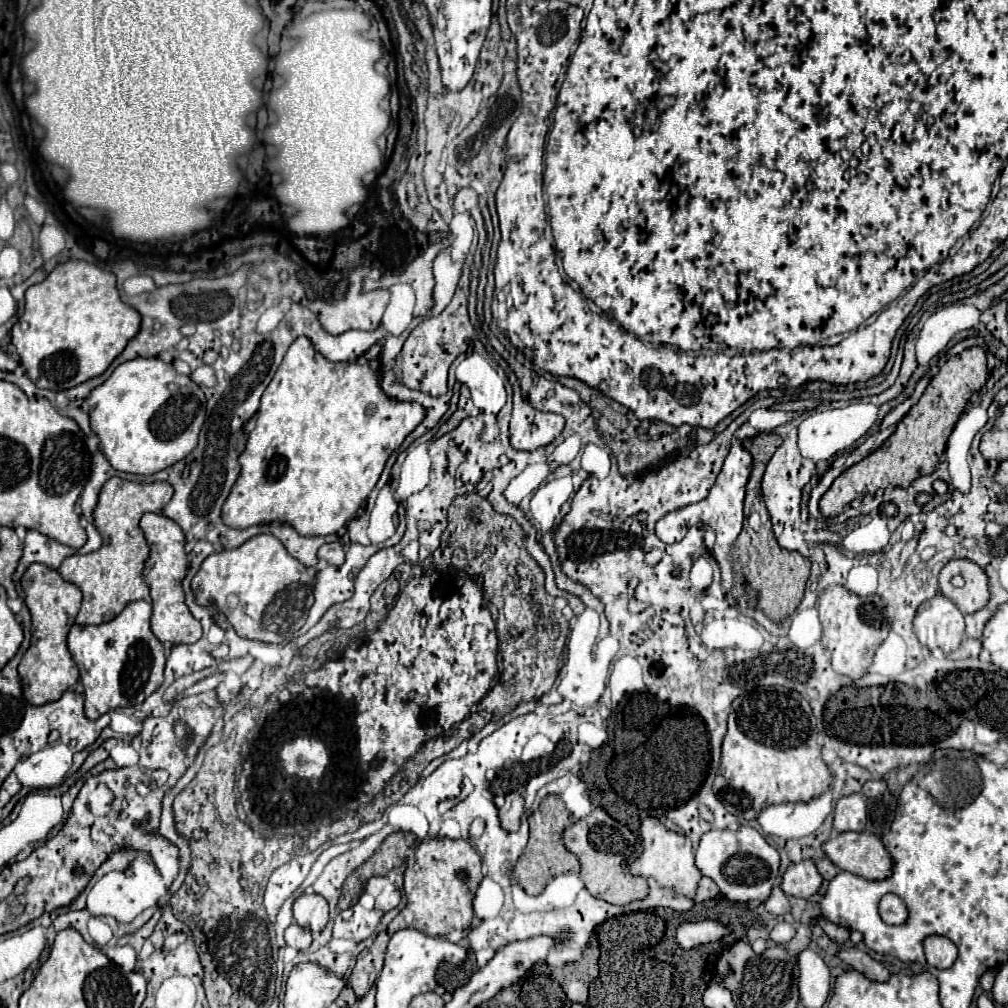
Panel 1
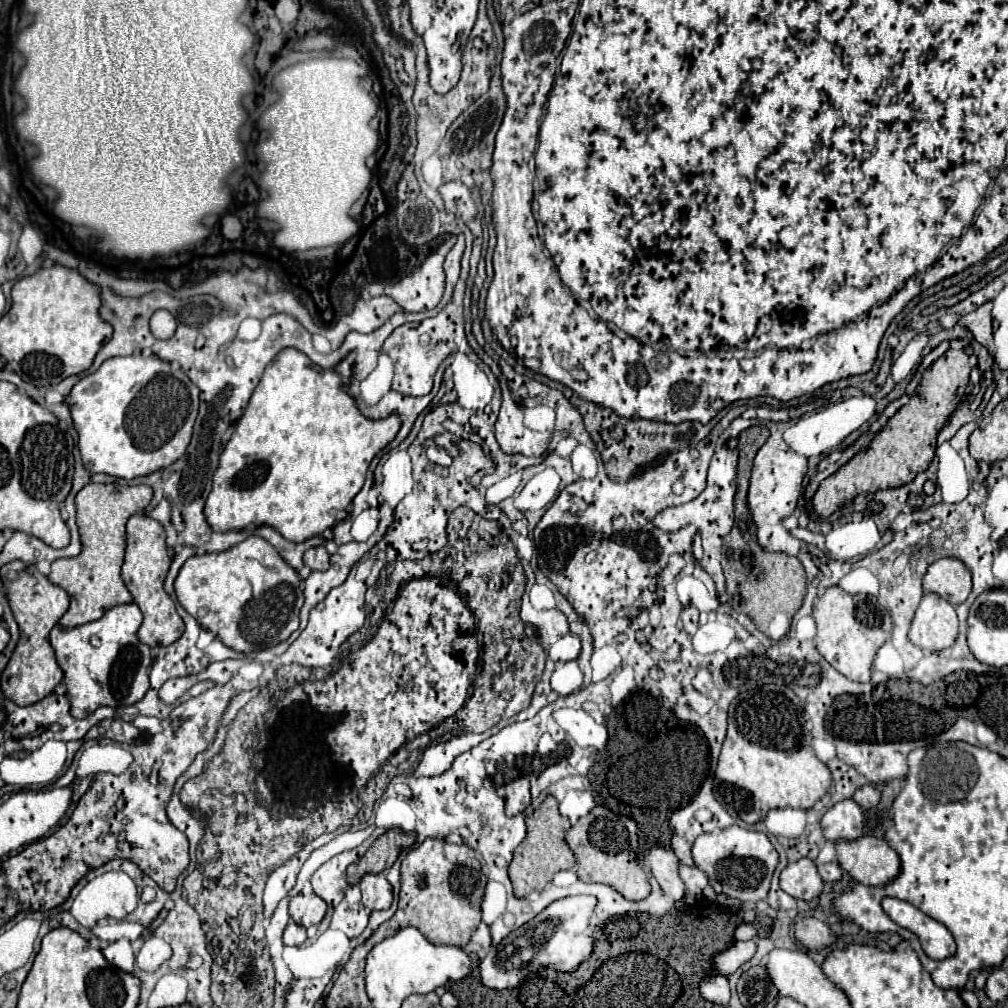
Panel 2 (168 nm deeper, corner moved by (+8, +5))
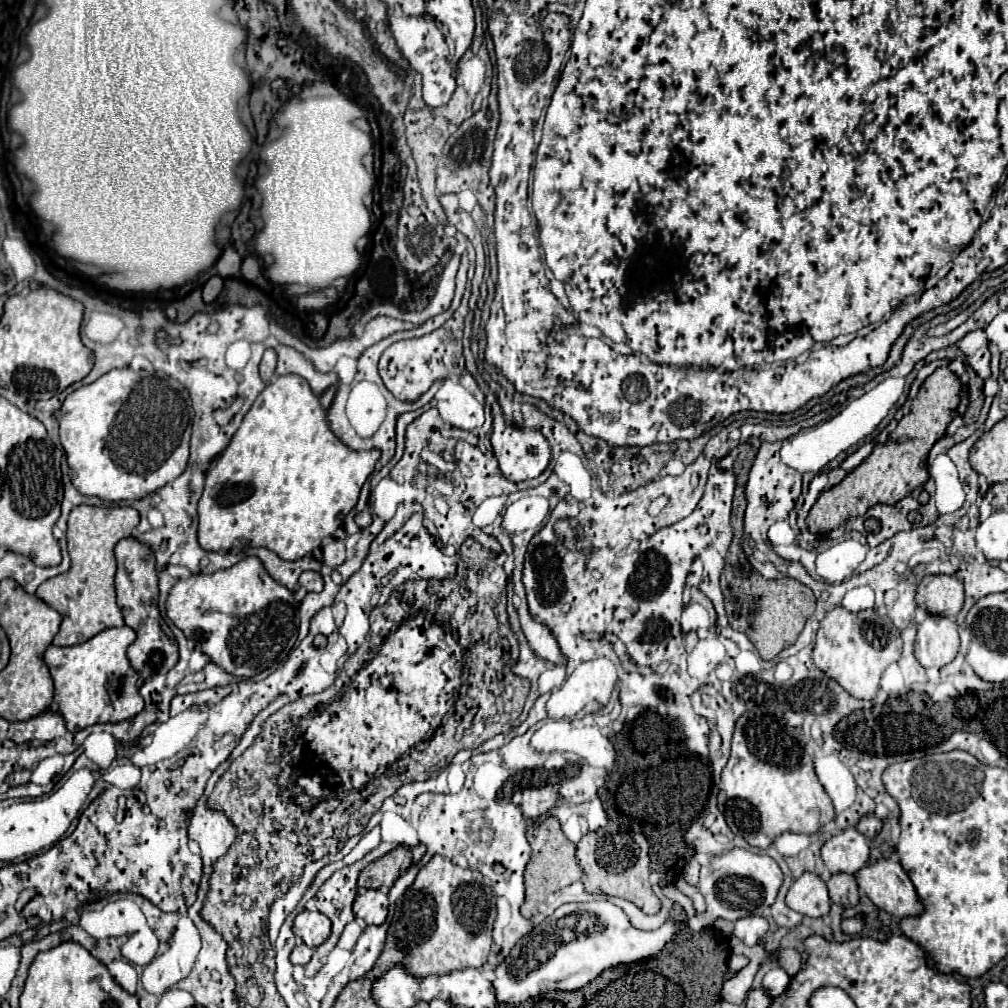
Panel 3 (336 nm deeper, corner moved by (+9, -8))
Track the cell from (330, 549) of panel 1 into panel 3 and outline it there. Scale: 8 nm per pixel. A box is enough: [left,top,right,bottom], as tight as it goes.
[300,570,324,592]

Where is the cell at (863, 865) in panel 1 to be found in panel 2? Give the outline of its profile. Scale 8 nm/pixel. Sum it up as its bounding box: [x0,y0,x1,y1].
[837,835,901,887]

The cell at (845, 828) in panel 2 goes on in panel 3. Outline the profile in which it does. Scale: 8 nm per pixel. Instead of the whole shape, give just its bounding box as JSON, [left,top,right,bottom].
[822,828,868,874]

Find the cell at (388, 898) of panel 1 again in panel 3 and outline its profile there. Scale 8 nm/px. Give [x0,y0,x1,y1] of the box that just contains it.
[354,890,388,924]

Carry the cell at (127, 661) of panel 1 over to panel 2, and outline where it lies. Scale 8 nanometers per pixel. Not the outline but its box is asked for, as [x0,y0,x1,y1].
[51,603,151,719]

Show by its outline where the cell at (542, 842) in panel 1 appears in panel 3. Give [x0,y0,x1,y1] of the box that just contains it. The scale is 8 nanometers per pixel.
[520,816,580,918]

